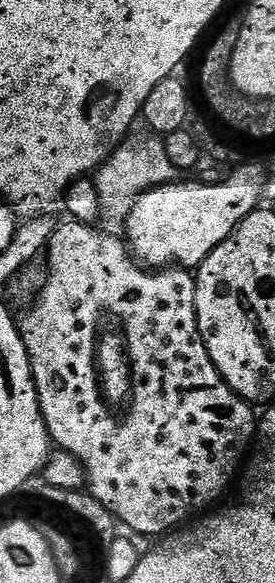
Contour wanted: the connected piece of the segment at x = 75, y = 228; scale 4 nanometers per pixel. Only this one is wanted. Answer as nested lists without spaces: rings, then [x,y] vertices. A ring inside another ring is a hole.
[[[67,221],[68,223],[64,224],[62,227],[59,226],[57,230],[55,230],[54,235],[50,239],[49,243],[46,244],[46,249],[44,252],[44,260],[46,259],[46,275],[44,271],[44,278],[40,283],[40,290],[38,291],[36,298],[31,302],[31,307],[27,309],[26,312],[23,313],[22,319],[17,320],[18,331],[22,335],[22,340],[24,341],[24,345],[26,346],[26,352],[28,353],[28,357],[30,358],[30,368],[32,369],[32,373],[34,374],[34,384],[36,385],[36,389],[38,390],[38,400],[40,401],[40,409],[42,410],[42,416],[44,417],[44,421],[46,422],[46,428],[48,429],[48,433],[50,434],[50,438],[52,440],[53,446],[55,448],[61,449],[63,451],[67,451],[72,455],[72,457],[76,457],[80,460],[83,465],[84,470],[86,470],[86,482],[88,484],[89,494],[94,496],[96,501],[100,501],[100,505],[104,505],[110,512],[114,515],[115,520],[123,528],[128,527],[131,532],[148,534],[153,537],[162,537],[167,533],[173,532],[175,529],[181,528],[183,524],[187,522],[186,519],[189,515],[194,515],[197,511],[202,511],[206,506],[209,505],[213,499],[218,499],[222,495],[222,490],[225,489],[226,486],[230,483],[230,478],[233,477],[234,474],[238,471],[238,466],[242,463],[242,454],[246,451],[246,446],[250,443],[250,438],[253,440],[256,435],[256,415],[254,419],[254,411],[255,408],[251,406],[249,403],[245,403],[237,393],[232,390],[227,383],[224,381],[224,377],[220,377],[220,373],[216,369],[216,365],[212,365],[212,357],[208,357],[208,349],[204,345],[204,337],[200,333],[200,329],[198,328],[198,310],[196,309],[196,279],[193,274],[189,270],[183,269],[177,265],[171,265],[165,269],[147,269],[143,264],[139,263],[137,259],[134,258],[129,246],[121,238],[118,239],[114,235],[109,235],[106,231],[98,231],[99,228],[97,226],[90,226],[88,224],[79,223],[75,221]],[[106,311],[111,315],[114,319],[119,319],[122,322],[122,326],[120,326],[120,331],[122,335],[125,336],[126,342],[126,352],[129,355],[130,360],[130,369],[131,369],[131,377],[133,379],[133,394],[132,394],[132,402],[129,404],[130,412],[127,413],[126,419],[122,419],[118,423],[118,419],[113,415],[115,413],[103,400],[102,390],[99,387],[99,370],[96,366],[95,355],[98,352],[98,340],[100,336],[100,328],[98,329],[98,322],[101,321],[102,318],[105,317]]]

